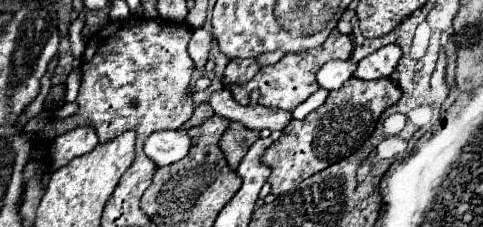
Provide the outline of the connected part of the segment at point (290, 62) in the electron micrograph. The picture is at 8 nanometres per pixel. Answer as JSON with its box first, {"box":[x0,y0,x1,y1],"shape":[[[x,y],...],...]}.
{"box":[228,29,354,111],"shape":[[[334,29],[328,39],[314,49],[306,49],[300,53],[288,53],[282,61],[278,61],[276,65],[266,65],[262,67],[252,81],[244,83],[244,85],[228,85],[228,89],[232,91],[234,99],[240,105],[264,105],[264,107],[276,107],[276,109],[284,109],[284,111],[294,111],[302,101],[306,101],[314,91],[318,91],[318,83],[316,83],[316,71],[332,61],[332,59],[350,59],[354,51],[354,41],[350,35],[342,35],[338,29]]]}

